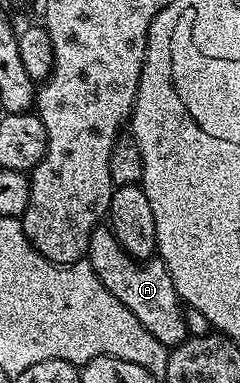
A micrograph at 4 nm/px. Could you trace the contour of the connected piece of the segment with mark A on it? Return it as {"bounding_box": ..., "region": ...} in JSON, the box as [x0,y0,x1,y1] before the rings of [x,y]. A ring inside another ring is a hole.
{"bounding_box":[85,227,186,347],"region":[[[99,227],[92,231],[92,239],[88,243],[88,251],[85,260],[89,261],[92,271],[140,319],[144,331],[152,335],[152,339],[160,339],[160,343],[167,347],[179,345],[186,340],[186,315],[184,312],[184,302],[178,296],[176,287],[172,283],[172,275],[168,275],[168,267],[161,259],[151,259],[145,263],[137,261],[116,239],[116,235],[109,227]]]}

